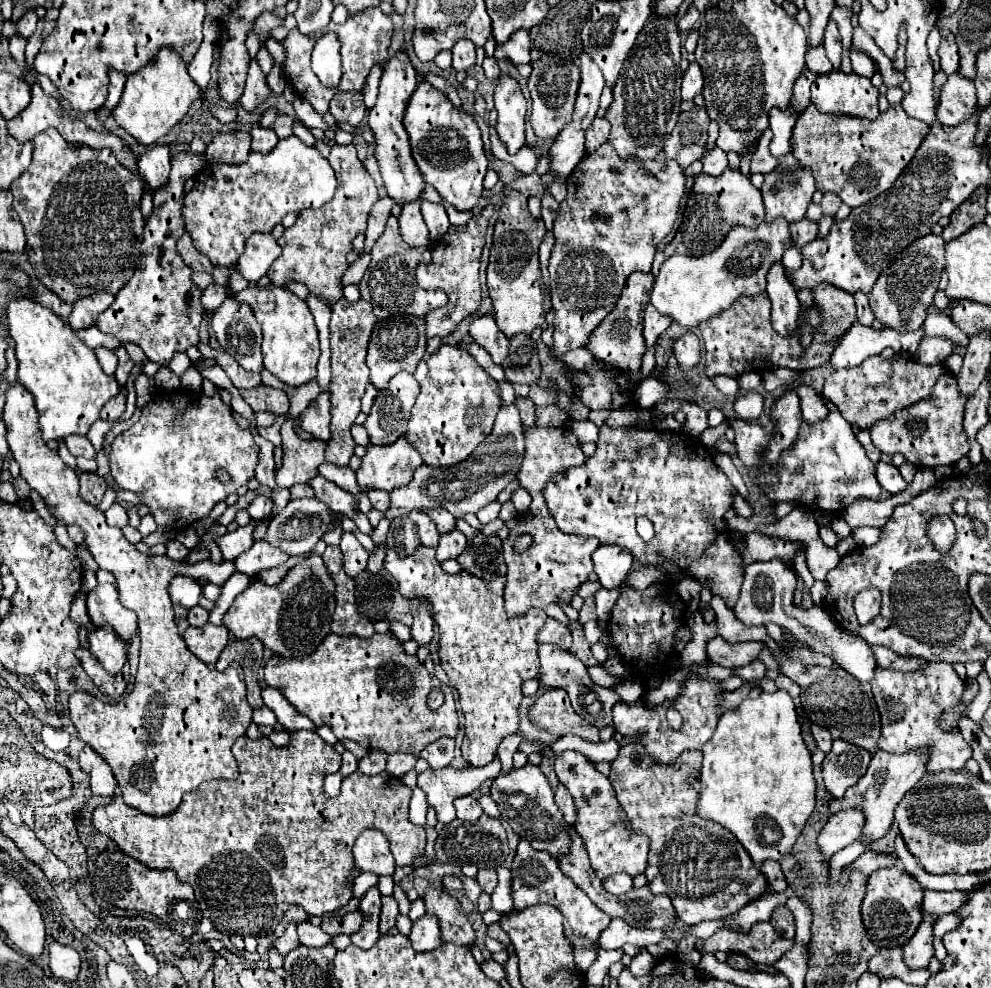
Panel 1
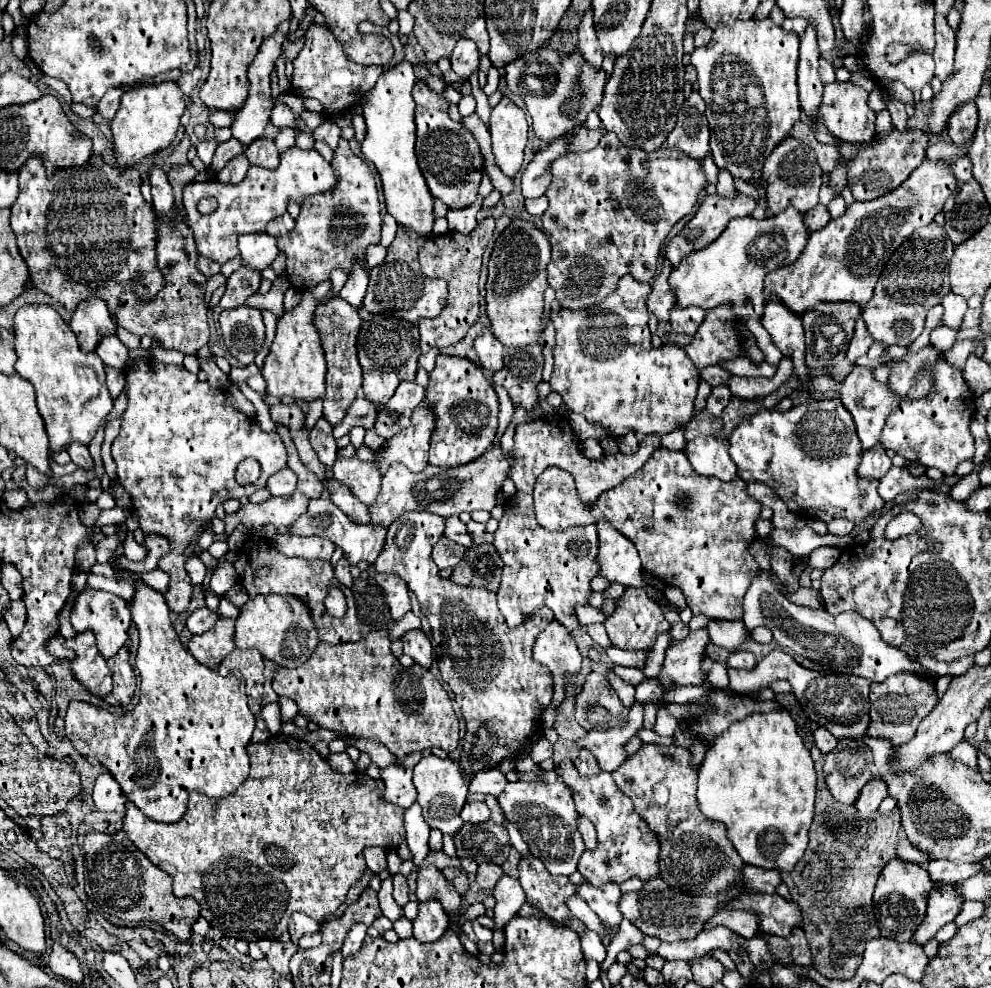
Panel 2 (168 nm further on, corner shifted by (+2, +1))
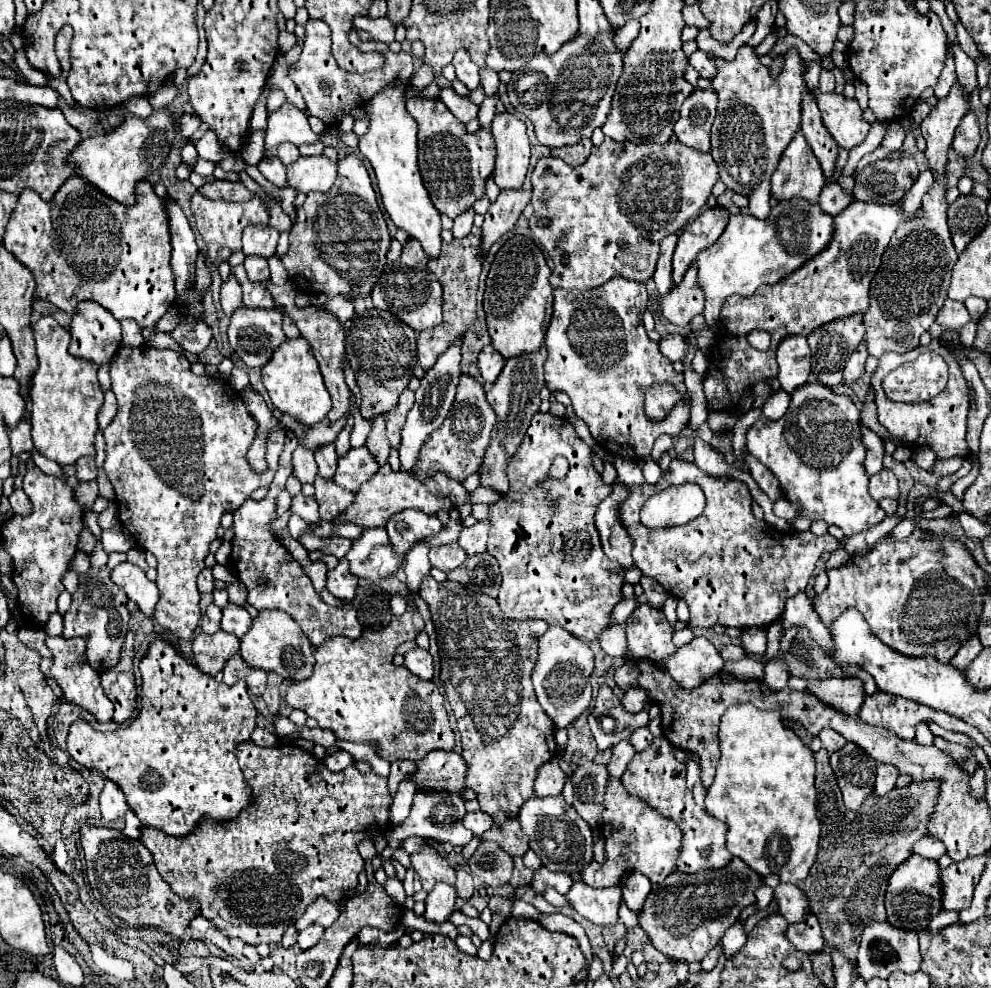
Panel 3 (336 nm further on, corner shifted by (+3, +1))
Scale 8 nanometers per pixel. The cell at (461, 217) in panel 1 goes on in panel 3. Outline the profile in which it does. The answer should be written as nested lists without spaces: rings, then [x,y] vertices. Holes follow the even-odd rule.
[[[472,209],[464,211],[462,215],[458,215],[454,219],[454,227],[452,227],[454,237],[466,237],[472,231],[472,219],[474,219],[474,211]]]

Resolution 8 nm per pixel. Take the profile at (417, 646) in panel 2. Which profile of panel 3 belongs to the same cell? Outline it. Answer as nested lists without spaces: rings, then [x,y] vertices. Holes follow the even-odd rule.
[[[412,649],[404,655],[404,665],[414,673],[418,675],[420,679],[432,679],[432,657],[426,649]]]

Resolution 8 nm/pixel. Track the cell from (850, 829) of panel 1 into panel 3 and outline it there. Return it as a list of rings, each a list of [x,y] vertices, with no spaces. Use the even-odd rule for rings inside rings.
[[[880,763],[878,765],[878,775],[876,775],[876,783],[874,783],[872,795],[882,797],[882,795],[890,793],[894,789],[894,785],[896,785],[896,779],[898,779],[898,769],[894,765]]]

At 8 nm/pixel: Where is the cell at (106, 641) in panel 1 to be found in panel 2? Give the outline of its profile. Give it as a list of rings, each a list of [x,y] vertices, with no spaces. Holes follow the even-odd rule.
[[[91,631],[79,633],[73,639],[65,641],[65,647],[75,651],[75,657],[71,659],[71,673],[73,677],[95,697],[107,697],[111,693],[111,671],[107,667],[107,661],[97,653],[95,647],[95,635]]]

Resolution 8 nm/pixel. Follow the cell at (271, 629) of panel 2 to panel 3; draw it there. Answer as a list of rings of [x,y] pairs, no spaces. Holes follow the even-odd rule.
[[[274,609],[258,611],[258,617],[252,619],[250,631],[240,639],[240,655],[250,667],[274,671],[290,681],[302,681],[308,675],[312,675],[312,665],[314,665],[312,653],[314,647],[306,639],[306,635],[302,635],[298,623],[294,623],[294,619],[290,619],[290,615],[286,615],[284,611],[274,611]]]

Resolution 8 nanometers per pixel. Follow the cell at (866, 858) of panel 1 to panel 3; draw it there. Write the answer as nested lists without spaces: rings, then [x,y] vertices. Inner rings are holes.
[[[922,837],[916,845],[914,845],[914,853],[916,855],[922,855],[922,857],[928,857],[928,859],[932,859],[932,861],[938,861],[946,851],[944,851],[946,847],[938,841],[938,839],[934,839],[934,837]]]

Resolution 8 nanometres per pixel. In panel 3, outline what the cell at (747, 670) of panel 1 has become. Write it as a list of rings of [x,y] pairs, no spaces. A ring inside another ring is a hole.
[[[726,645],[726,647],[722,647],[720,655],[724,661],[738,661],[738,659],[746,657],[746,651],[740,645]]]

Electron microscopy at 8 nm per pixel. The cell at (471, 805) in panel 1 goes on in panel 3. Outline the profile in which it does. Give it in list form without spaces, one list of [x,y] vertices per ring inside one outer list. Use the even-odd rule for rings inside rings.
[[[468,811],[466,815],[464,815],[464,825],[474,833],[474,835],[482,835],[484,831],[488,831],[490,827],[492,827],[492,819],[490,819],[490,815],[486,815],[484,811]]]

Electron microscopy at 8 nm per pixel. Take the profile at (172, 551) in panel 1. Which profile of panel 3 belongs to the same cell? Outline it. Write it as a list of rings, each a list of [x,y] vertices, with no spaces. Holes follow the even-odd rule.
[[[202,569],[198,575],[198,591],[206,593],[206,591],[214,591],[214,577],[212,577],[212,569]]]

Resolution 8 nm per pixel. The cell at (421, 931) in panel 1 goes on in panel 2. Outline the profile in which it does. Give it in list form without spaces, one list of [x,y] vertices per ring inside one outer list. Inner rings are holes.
[[[429,899],[425,903],[419,903],[419,913],[413,921],[413,937],[431,943],[439,939],[449,927],[449,915],[445,913],[443,905],[437,899]]]

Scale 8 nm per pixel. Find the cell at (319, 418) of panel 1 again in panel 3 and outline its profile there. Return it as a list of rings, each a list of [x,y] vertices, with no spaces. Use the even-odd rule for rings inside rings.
[[[326,443],[326,445],[318,447],[314,455],[316,455],[316,463],[318,463],[318,475],[332,479],[332,475],[336,471],[336,461],[338,461],[334,443]]]

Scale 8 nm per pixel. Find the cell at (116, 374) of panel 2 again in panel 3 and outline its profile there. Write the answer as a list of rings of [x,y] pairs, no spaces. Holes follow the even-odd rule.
[[[108,389],[106,391],[106,401],[104,401],[104,405],[102,405],[100,413],[98,413],[98,425],[100,425],[100,429],[104,429],[116,417],[116,411],[118,411],[118,407],[116,407],[116,395],[112,393],[112,389]]]

